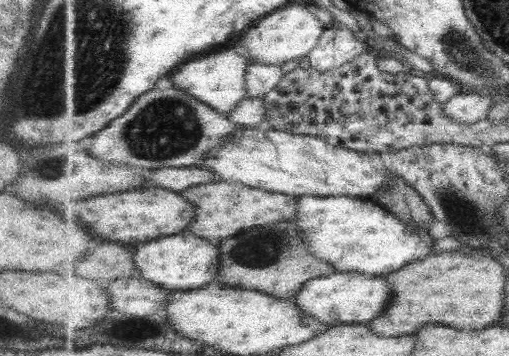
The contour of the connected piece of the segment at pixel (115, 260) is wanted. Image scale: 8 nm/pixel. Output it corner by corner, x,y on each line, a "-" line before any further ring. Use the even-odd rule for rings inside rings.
108,242
100,247
94,245
83,259
86,279
132,278
138,274
134,253
121,243

